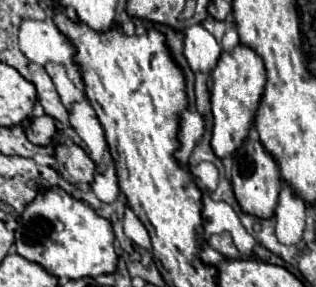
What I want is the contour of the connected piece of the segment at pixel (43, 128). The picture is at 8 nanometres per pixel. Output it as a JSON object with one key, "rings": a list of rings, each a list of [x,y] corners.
{"rings":[[[50,115],[34,117],[26,125],[26,137],[34,145],[50,145],[52,139],[54,139],[54,135],[56,135],[56,119],[50,117]]]}

